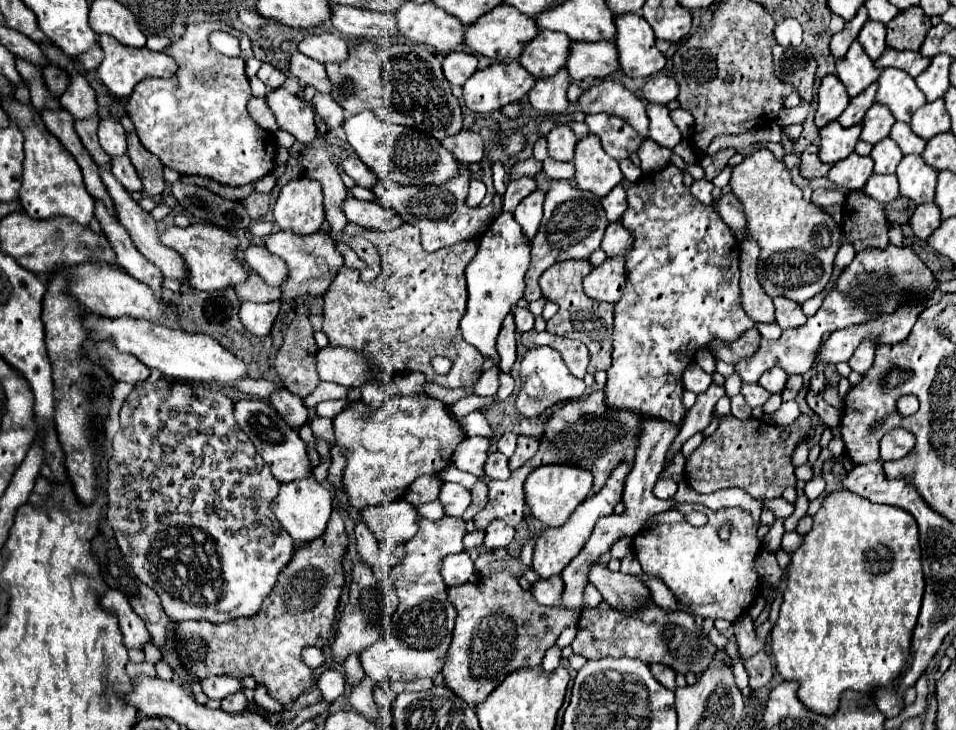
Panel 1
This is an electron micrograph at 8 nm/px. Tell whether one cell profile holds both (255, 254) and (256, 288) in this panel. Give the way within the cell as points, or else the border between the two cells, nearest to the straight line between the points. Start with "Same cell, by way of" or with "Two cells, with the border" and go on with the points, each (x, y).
Two cells, with the border (250, 271), (260, 275), (261, 280), (264, 280), (265, 284), (280, 288)

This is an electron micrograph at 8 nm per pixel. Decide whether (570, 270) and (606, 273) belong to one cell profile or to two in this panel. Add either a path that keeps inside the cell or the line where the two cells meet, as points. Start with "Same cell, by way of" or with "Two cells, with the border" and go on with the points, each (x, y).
Two cells, with the border (593, 267), (592, 271), (584, 277), (582, 283), (585, 296), (590, 297), (594, 301), (614, 304)

